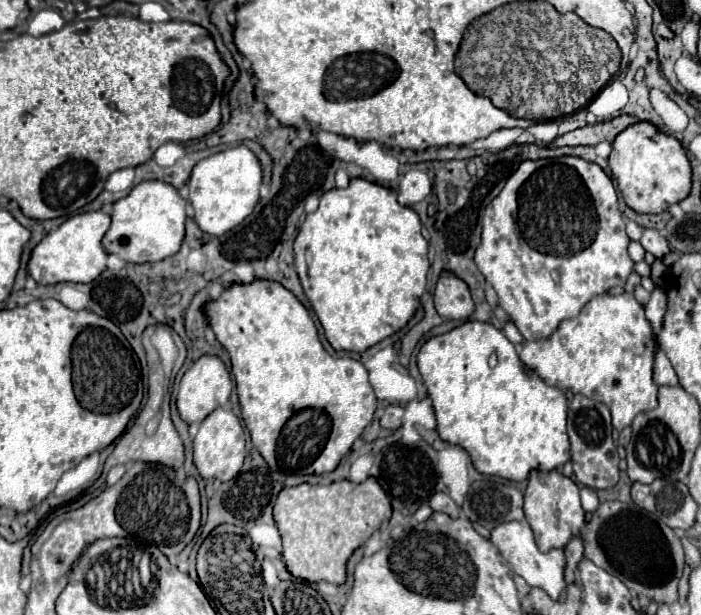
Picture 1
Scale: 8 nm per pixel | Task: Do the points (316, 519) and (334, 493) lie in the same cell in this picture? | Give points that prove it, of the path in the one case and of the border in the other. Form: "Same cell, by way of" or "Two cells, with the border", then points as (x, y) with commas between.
Same cell, by way of (324, 507)

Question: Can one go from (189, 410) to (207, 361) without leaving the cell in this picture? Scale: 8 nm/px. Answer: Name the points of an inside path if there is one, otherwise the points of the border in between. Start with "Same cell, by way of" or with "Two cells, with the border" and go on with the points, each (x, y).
Same cell, by way of (201, 386)

